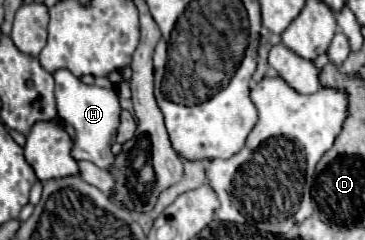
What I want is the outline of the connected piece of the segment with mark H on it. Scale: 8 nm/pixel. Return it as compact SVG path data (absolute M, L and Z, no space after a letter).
M57 70L55 74L55 96L57 96L57 110L59 116L75 128L75 146L73 146L73 158L75 160L89 160L95 166L109 170L113 164L113 152L111 142L119 126L119 98L113 88L99 88L99 86L87 86L77 76L73 76L69 70Z

